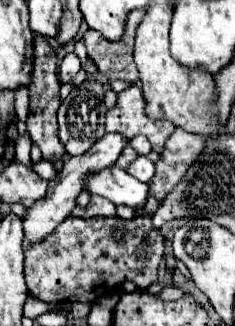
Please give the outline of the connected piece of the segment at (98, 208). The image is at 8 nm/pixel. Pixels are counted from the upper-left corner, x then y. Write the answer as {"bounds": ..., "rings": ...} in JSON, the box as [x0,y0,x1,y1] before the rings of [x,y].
{"bounds":[71,195,115,217],"rings":[[[91,195],[91,201],[87,207],[73,207],[71,211],[71,217],[97,217],[97,215],[103,215],[103,217],[115,217],[115,205],[111,201],[107,201],[105,197],[97,197],[97,195]]]}

